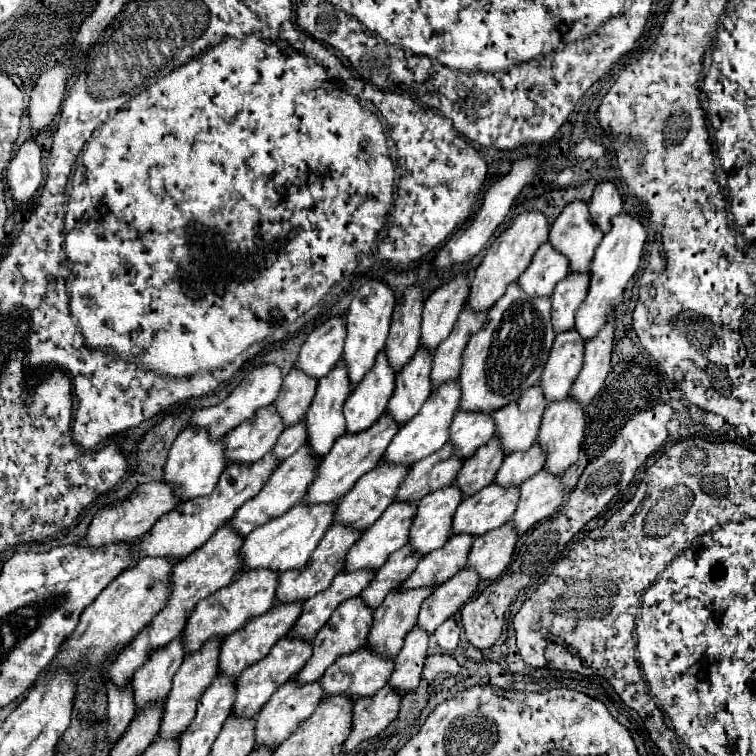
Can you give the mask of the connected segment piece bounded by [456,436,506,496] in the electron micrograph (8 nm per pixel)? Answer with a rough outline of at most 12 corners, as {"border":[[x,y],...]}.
{"border":[[490,438],[458,472],[464,496],[494,482],[506,454]]}

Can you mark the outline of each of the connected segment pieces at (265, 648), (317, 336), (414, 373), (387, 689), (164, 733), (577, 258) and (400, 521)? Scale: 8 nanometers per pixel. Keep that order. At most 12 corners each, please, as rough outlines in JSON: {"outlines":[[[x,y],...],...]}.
{"outlines":[[[302,602],[274,604],[226,636],[220,674],[240,676],[296,624]],[[328,318],[302,344],[296,366],[322,378],[340,362],[346,322]],[[418,346],[396,374],[388,412],[406,424],[432,394],[432,352]],[[390,684],[354,702],[350,752],[378,736],[400,710],[402,694]],[[222,640],[184,658],[158,738],[178,738],[218,674]],[[588,204],[564,206],[550,228],[550,244],[588,272],[602,230]],[[392,502],[350,548],[344,570],[378,570],[410,538],[416,504]]]}

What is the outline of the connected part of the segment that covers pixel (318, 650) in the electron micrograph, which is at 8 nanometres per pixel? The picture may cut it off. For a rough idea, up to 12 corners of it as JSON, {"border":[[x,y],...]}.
{"border":[[342,602],[314,636],[298,684],[320,680],[338,656],[362,648],[374,610]]}

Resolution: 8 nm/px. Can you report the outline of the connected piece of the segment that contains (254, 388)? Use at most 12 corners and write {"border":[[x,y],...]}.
{"border":[[274,364],[254,368],[220,404],[196,410],[190,426],[222,438],[282,388]]}

